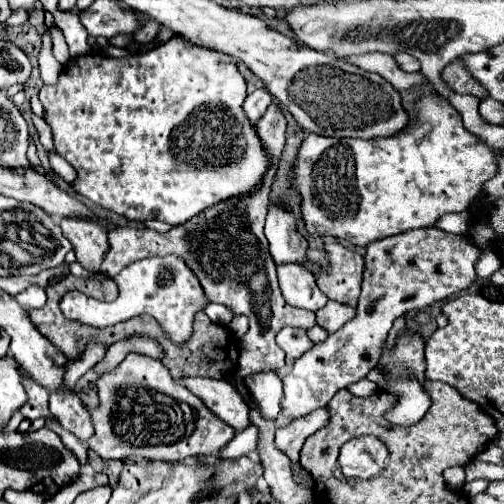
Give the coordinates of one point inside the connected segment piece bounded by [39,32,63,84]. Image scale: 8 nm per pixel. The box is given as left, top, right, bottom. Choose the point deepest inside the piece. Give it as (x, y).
(50, 69)

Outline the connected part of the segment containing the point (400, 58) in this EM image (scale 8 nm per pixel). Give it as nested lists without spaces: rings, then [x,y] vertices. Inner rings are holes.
[[[397,52],[397,54],[393,54],[393,58],[395,58],[395,62],[399,64],[401,70],[405,70],[405,72],[419,72],[419,64],[417,64],[417,60],[411,54]]]

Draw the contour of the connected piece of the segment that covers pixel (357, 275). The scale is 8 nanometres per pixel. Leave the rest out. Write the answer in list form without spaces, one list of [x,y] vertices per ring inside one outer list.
[[[325,238],[325,252],[329,254],[329,262],[331,262],[329,270],[319,268],[317,264],[311,266],[321,292],[329,300],[355,306],[359,298],[359,284],[363,272],[361,254],[343,248],[333,238]]]

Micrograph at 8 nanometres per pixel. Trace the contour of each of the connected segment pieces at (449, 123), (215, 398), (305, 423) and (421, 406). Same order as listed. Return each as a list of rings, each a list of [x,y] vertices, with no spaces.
[[[423,94],[415,102],[417,114],[409,124],[385,138],[325,138],[309,134],[301,148],[295,166],[295,182],[301,192],[303,220],[309,232],[319,236],[337,236],[355,246],[365,248],[373,240],[393,236],[411,228],[433,226],[443,214],[467,210],[483,184],[497,176],[497,154],[485,140],[465,130],[459,112],[439,94]]]
[[[181,378],[181,384],[189,388],[201,402],[223,422],[227,422],[237,432],[243,430],[249,424],[249,408],[243,402],[243,398],[237,394],[237,390],[225,382],[215,378]]]
[[[317,408],[313,412],[309,412],[307,416],[299,416],[295,420],[291,420],[287,426],[277,428],[275,432],[275,446],[279,450],[283,450],[291,462],[299,460],[299,450],[303,446],[303,442],[307,440],[307,436],[311,436],[313,432],[317,432],[319,428],[329,424],[329,408]]]
[[[409,332],[399,334],[397,340],[395,340],[395,346],[391,350],[385,348],[377,366],[387,370],[387,376],[389,376],[387,392],[395,392],[399,396],[397,406],[387,412],[387,420],[393,422],[393,424],[399,424],[399,426],[409,426],[409,424],[415,424],[417,420],[421,420],[421,416],[425,414],[425,410],[431,404],[429,396],[423,392],[423,382],[425,382],[423,340],[419,336],[411,336]]]

